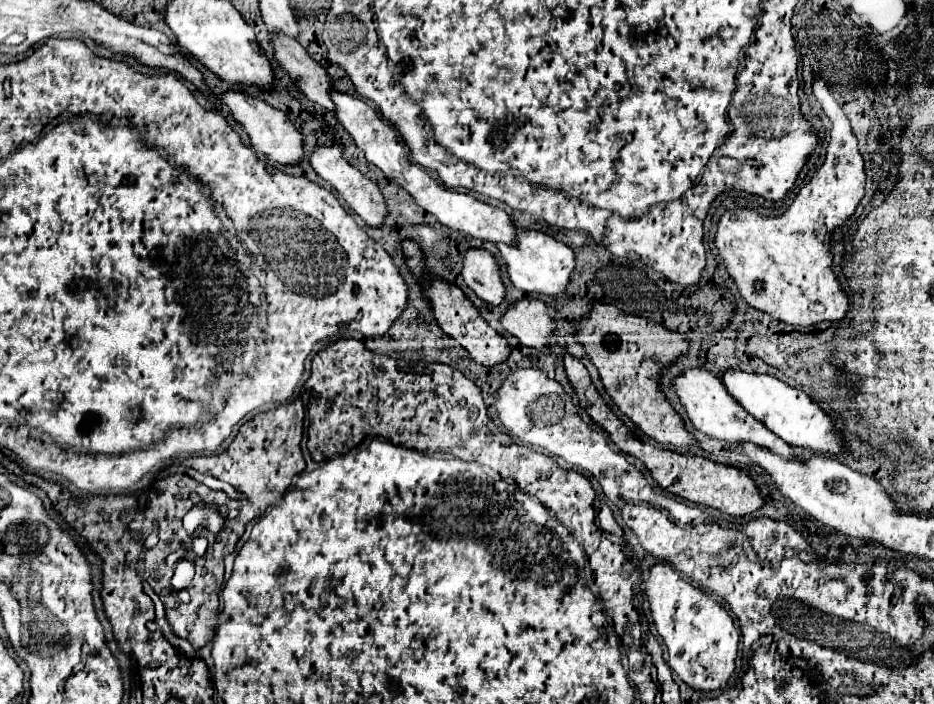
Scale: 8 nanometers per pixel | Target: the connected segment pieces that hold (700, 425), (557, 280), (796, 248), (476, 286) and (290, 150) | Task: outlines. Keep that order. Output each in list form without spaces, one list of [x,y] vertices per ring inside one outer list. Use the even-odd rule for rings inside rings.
[[[686,370],[686,374],[678,376],[674,380],[674,390],[680,398],[680,402],[684,404],[688,418],[692,420],[694,428],[704,432],[710,438],[716,438],[720,442],[730,442],[730,444],[742,444],[742,442],[750,442],[762,448],[768,448],[770,452],[786,458],[786,460],[796,460],[796,454],[792,450],[792,446],[788,446],[782,438],[778,438],[774,432],[770,432],[760,420],[756,420],[754,416],[750,416],[728,392],[726,386],[722,384],[722,380],[718,376],[714,376],[708,370]]]
[[[518,230],[518,246],[506,246],[506,244],[496,244],[496,246],[498,246],[502,258],[506,260],[508,276],[518,290],[522,290],[526,294],[538,292],[538,294],[558,296],[568,288],[570,276],[576,266],[576,258],[574,258],[574,252],[566,244],[562,244],[542,232]]]
[[[820,78],[814,80],[814,96],[834,124],[826,162],[796,194],[792,206],[782,216],[764,218],[748,208],[736,208],[724,212],[716,232],[718,254],[726,262],[726,270],[736,282],[740,296],[752,308],[798,330],[814,330],[820,322],[836,324],[848,312],[848,294],[832,272],[830,238],[854,214],[864,198],[866,186],[864,160],[858,152],[848,116],[840,110],[830,88]],[[756,282],[766,282],[766,294],[756,290]]]
[[[468,250],[464,256],[462,278],[486,304],[500,306],[504,302],[506,288],[500,278],[500,266],[488,250]]]
[[[224,92],[222,102],[232,110],[234,118],[246,128],[254,150],[266,154],[270,160],[284,164],[284,166],[296,166],[302,162],[302,158],[304,158],[302,134],[292,126],[292,122],[288,120],[288,116],[282,110],[276,110],[270,104],[266,104],[264,100],[244,94],[244,92]]]

